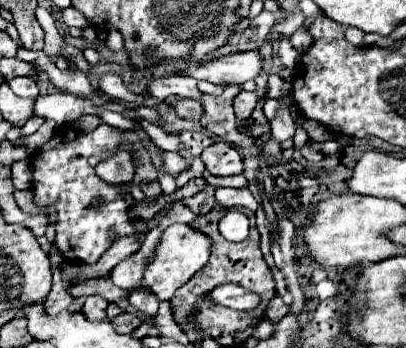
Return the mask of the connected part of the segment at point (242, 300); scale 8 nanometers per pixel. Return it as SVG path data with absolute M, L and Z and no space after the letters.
M225 284L207 292L205 300L211 300L215 304L231 306L235 310L253 310L259 304L259 296L255 292L245 290L235 284Z

